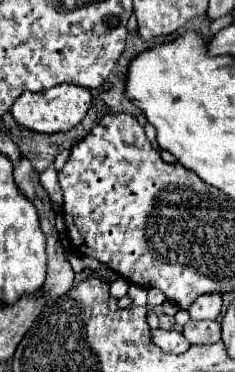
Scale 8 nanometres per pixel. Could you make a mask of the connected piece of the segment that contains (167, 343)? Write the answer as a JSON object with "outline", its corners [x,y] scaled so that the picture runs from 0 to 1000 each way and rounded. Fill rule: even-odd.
{"outline":[[[689,882],[647,887],[647,919],[689,941],[740,946],[740,952],[774,952],[809,935],[809,919],[757,887],[715,887],[715,892],[698,892]]]}

